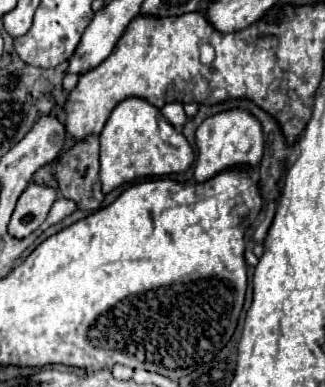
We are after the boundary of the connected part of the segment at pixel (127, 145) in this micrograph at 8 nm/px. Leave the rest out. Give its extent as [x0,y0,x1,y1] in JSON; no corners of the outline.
[100,97,194,193]

